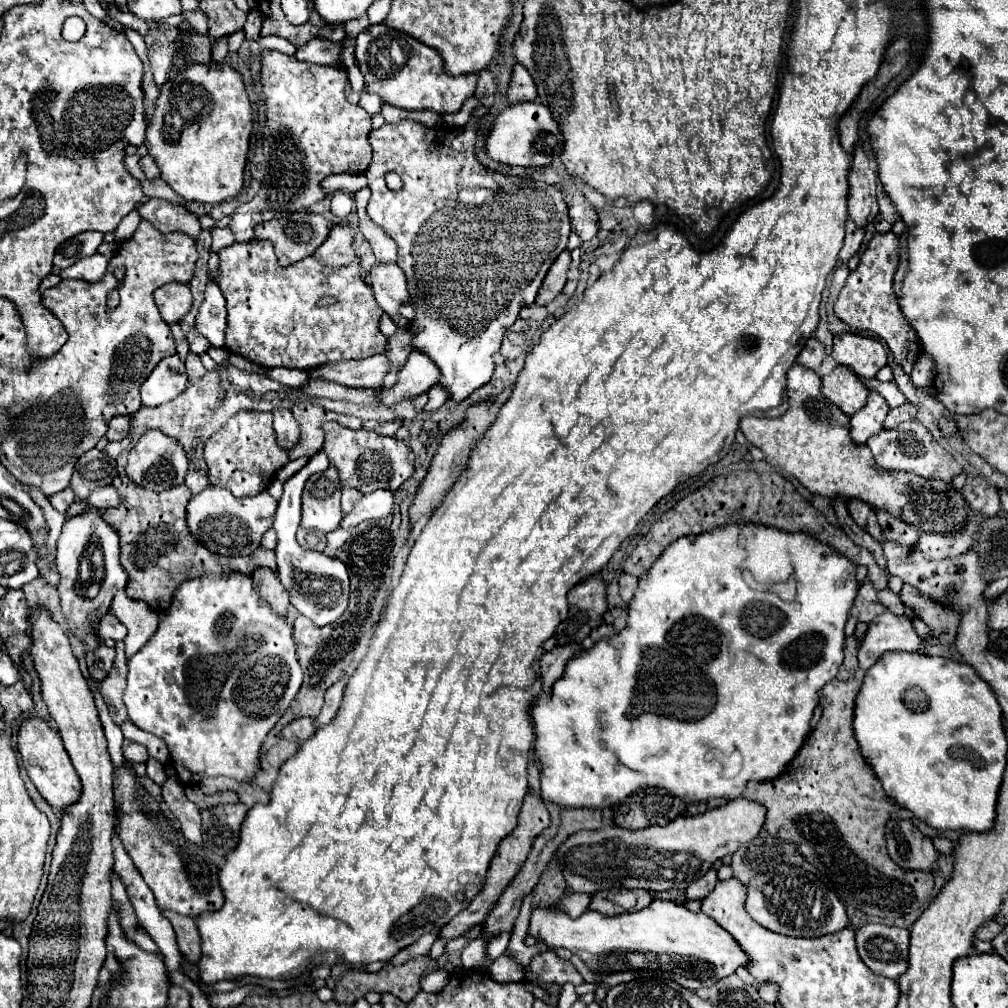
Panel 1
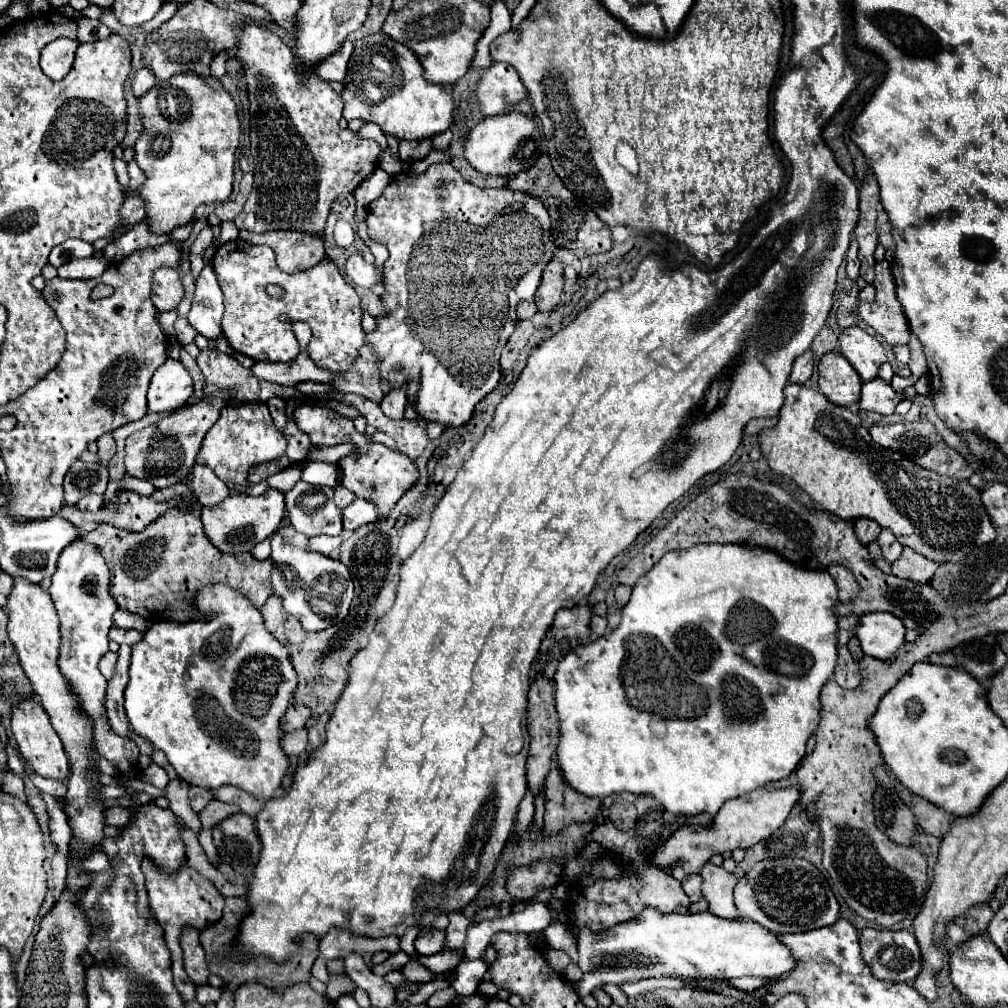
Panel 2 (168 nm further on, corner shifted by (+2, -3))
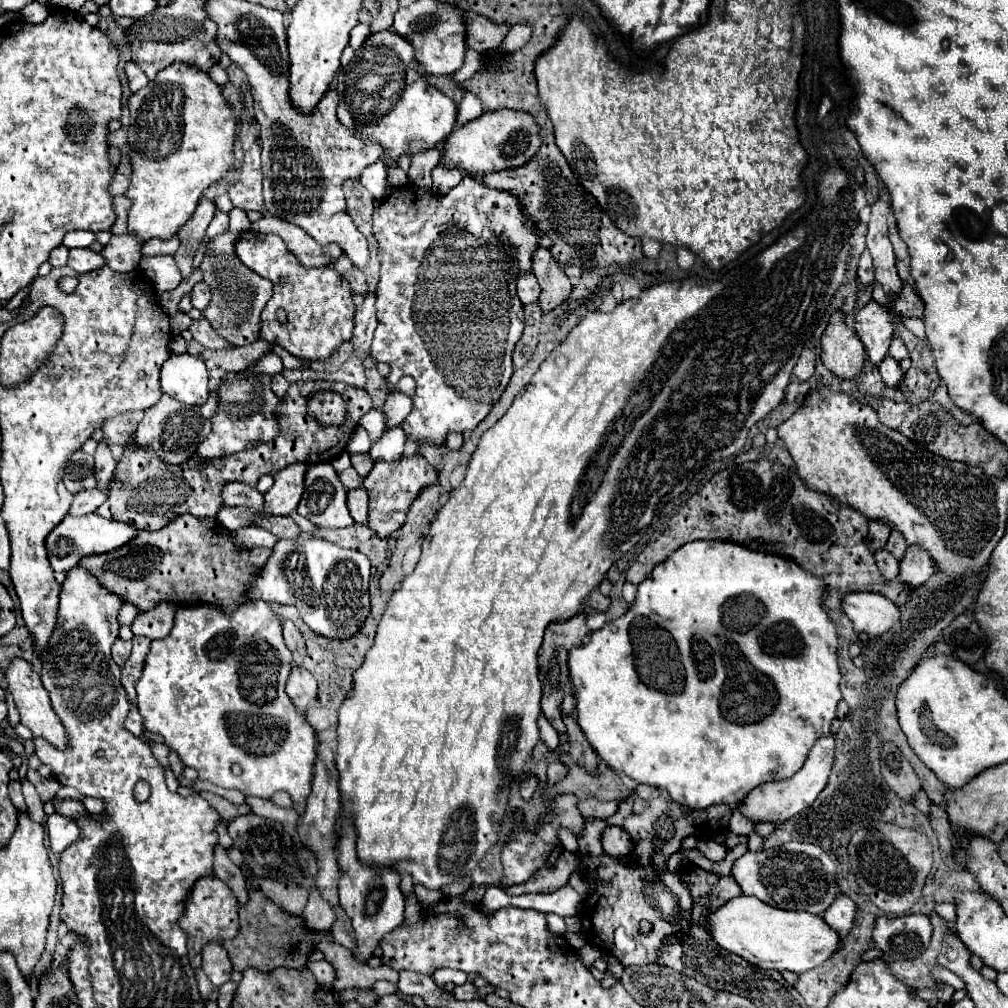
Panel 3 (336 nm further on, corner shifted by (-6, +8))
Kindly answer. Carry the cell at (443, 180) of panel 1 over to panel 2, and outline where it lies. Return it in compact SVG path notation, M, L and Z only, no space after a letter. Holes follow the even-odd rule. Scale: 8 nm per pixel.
M442 163L442 165L432 165L424 175L416 175L412 171L400 175L400 185L392 181L384 189L384 193L376 201L370 203L366 223L368 223L370 239L376 243L382 243L390 251L390 259L384 263L384 289L386 291L382 295L382 303L390 313L376 317L374 331L366 335L366 343L372 345L374 351L378 353L378 373L382 379L386 379L390 383L392 389L406 387L408 401L414 405L416 413L424 421L434 421L434 423L440 423L446 427L462 427L470 421L474 407L498 385L498 381L500 381L500 351L506 345L506 341L510 339L510 335L514 333L516 323L518 323L516 305L522 299L534 299L534 293L540 283L540 275L542 275L546 263L552 259L552 253L556 249L550 239L548 211L544 209L540 199L522 195L520 191L480 189L476 185L470 185L460 177L460 173L450 163ZM394 365L400 365L402 371L396 373Z

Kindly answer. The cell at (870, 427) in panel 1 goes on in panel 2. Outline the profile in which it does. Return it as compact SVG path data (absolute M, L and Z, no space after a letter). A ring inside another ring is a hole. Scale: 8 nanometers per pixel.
M880 377L862 385L862 399L858 403L860 411L878 411L882 415L892 415L896 405L902 399L910 399L906 391L894 391L890 383L884 383Z

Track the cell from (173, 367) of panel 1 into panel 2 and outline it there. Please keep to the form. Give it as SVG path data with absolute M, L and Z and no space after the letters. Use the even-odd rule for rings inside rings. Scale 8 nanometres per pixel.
M168 359L150 381L148 389L148 409L154 413L166 413L188 405L194 393L194 383L190 373L180 361Z

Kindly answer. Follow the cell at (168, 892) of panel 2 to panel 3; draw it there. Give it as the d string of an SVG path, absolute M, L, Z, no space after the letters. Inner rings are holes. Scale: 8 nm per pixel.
M202 876L196 880L194 888L190 890L190 896L184 904L184 912L178 920L178 926L190 936L188 938L188 958L190 958L190 966L194 970L200 968L202 958L202 946L212 942L212 940L228 940L234 938L238 934L238 900L232 894L232 890L216 876Z

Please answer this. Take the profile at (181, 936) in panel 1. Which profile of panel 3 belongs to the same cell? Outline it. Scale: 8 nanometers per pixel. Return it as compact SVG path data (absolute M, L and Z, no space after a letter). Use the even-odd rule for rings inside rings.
M208 944L206 948L202 948L202 970L214 986L222 986L230 980L232 964L228 960L226 950L220 944Z

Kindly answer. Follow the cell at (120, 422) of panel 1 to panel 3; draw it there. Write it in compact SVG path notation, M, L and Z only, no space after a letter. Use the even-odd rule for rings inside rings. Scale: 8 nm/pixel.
M102 440L98 442L98 448L96 448L96 454L94 454L94 460L96 460L96 476L98 476L98 488L100 490L106 490L110 480L112 480L112 474L116 470L116 462L110 454L110 448L108 444Z

